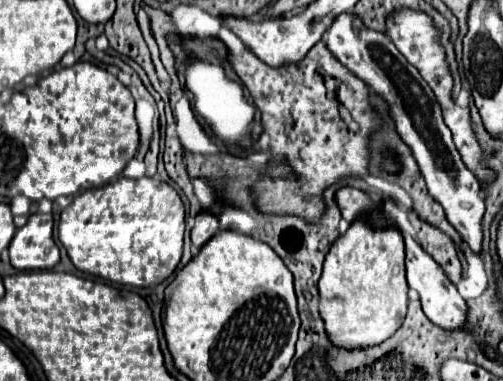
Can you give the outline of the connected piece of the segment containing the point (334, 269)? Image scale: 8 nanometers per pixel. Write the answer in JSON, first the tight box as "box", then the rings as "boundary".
{"box":[319,214,407,348],"boundary":[[[365,214],[357,216],[357,220],[347,228],[343,236],[339,236],[323,264],[323,274],[319,280],[321,294],[321,318],[325,320],[325,328],[333,344],[345,348],[365,348],[375,346],[387,340],[403,322],[407,312],[407,282],[405,282],[405,242],[399,228],[381,228],[371,226]]]}

